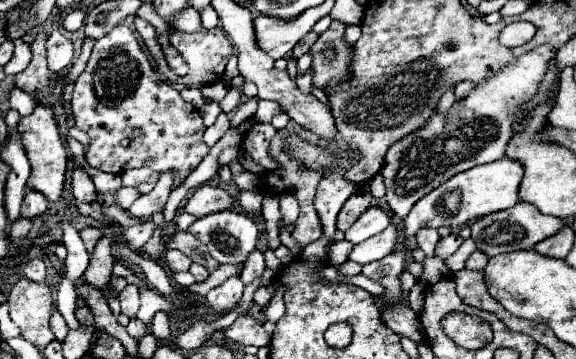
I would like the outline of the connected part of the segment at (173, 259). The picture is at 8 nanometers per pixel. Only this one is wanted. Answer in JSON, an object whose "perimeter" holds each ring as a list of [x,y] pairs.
{"perimeter":[[[169,249],[165,259],[167,259],[167,265],[171,267],[171,271],[187,271],[191,265],[191,259],[177,249]]]}

